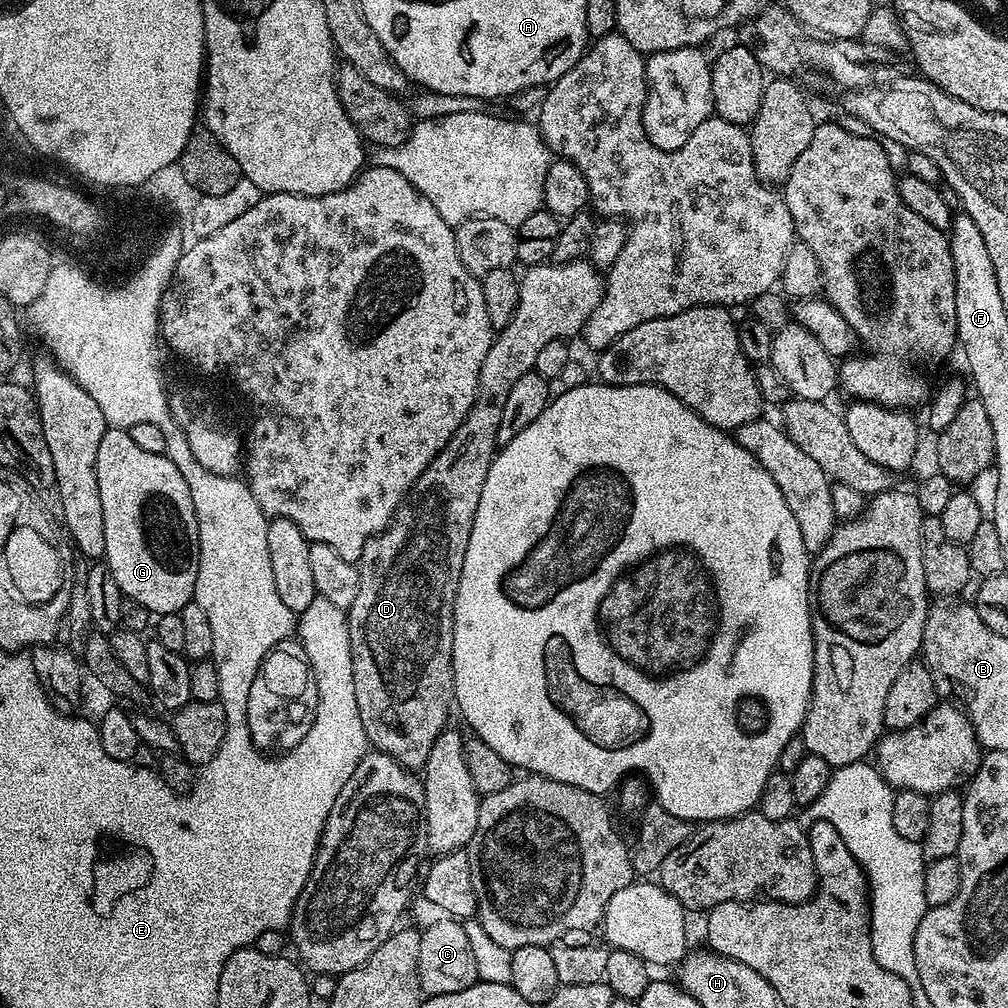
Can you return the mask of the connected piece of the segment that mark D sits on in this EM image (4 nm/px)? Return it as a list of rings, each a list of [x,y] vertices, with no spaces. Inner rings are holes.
[[[584,258],[571,260],[565,264],[555,262],[533,264],[525,272],[528,273],[523,273],[520,276],[518,306],[514,310],[514,318],[505,328],[501,328],[495,333],[490,350],[486,354],[486,362],[482,362],[482,370],[478,378],[480,388],[476,391],[474,406],[466,414],[462,426],[458,426],[458,430],[454,430],[450,442],[446,442],[443,450],[430,462],[430,466],[426,466],[424,473],[414,482],[414,486],[408,491],[402,503],[396,507],[396,513],[392,515],[392,520],[385,526],[384,531],[372,536],[366,542],[358,561],[360,569],[358,595],[354,598],[354,606],[350,606],[346,610],[350,654],[353,658],[355,697],[358,698],[358,714],[362,714],[362,730],[366,730],[368,743],[375,751],[385,752],[387,756],[394,758],[403,768],[409,770],[423,769],[426,758],[430,758],[430,749],[434,746],[438,734],[449,727],[448,707],[451,709],[454,704],[452,695],[452,615],[454,614],[454,602],[462,574],[462,562],[466,558],[466,546],[470,542],[470,530],[474,526],[474,514],[478,510],[478,498],[482,498],[482,486],[486,482],[486,474],[492,465],[492,457],[498,451],[496,443],[498,422],[502,422],[502,406],[506,406],[506,394],[510,394],[510,386],[514,386],[514,382],[518,382],[518,378],[522,378],[522,374],[535,369],[538,353],[541,352],[542,346],[546,346],[546,342],[567,341],[568,336],[579,337],[583,333],[586,318],[590,318],[594,306],[598,306],[598,302],[604,293],[601,269]]]

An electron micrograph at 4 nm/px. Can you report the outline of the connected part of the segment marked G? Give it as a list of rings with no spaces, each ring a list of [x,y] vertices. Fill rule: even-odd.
[[[108,428],[102,434],[102,442],[98,442],[96,473],[98,494],[102,494],[102,522],[106,526],[103,559],[114,574],[114,582],[118,582],[127,599],[138,602],[150,614],[165,616],[182,611],[193,603],[200,557],[198,522],[186,478],[182,478],[178,466],[174,466],[168,456],[140,449],[124,428]]]

